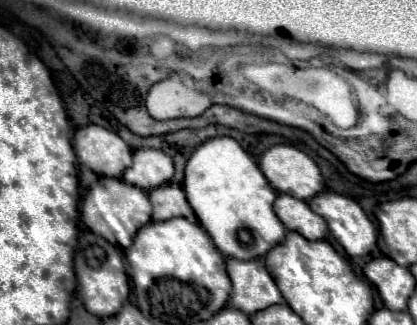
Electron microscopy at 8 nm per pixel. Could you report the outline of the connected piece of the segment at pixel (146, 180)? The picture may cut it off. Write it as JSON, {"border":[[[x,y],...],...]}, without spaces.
{"border":[[[138,149],[134,151],[134,163],[124,171],[124,181],[142,189],[150,191],[164,183],[168,183],[174,175],[172,159],[158,149]]]}

